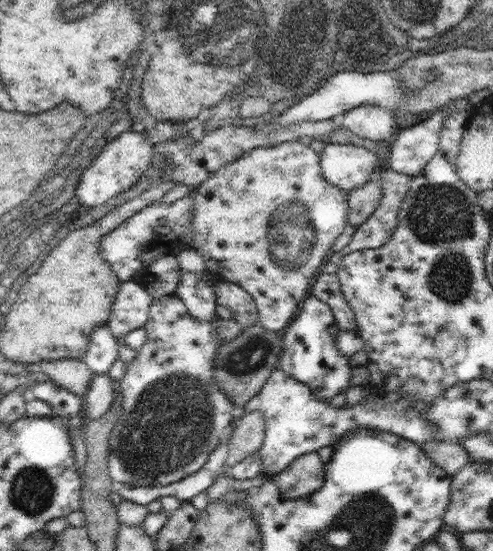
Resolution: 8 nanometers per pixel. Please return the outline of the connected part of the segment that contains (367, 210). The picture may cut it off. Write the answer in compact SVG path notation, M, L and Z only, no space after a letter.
M374 178L368 185L358 187L348 193L348 221L350 225L358 227L376 211L382 197L380 180Z

